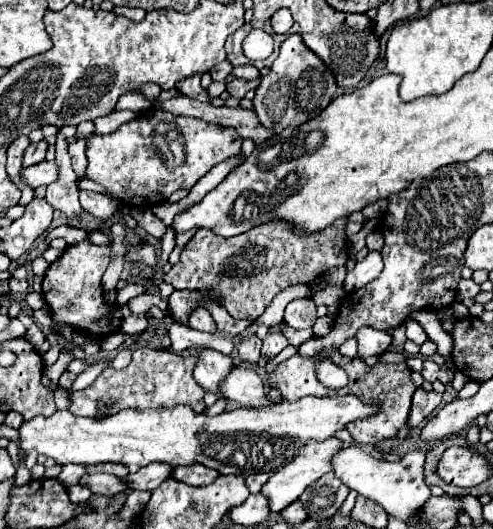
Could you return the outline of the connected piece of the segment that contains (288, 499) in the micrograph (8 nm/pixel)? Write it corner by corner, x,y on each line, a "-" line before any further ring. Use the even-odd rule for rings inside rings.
330,437
328,441
322,441
322,443
314,443
312,445
304,445
304,449
300,449
300,453
288,463
284,465
282,469
278,469
268,481
266,485
262,487
262,493
270,499
270,505
272,505
272,511
278,513
282,511
284,507
288,507
292,501
296,501
304,489
308,485
312,485
314,481
318,481
324,473
330,473
334,471
332,469
332,457
336,457
338,453
342,451
342,441
336,439
336,437

